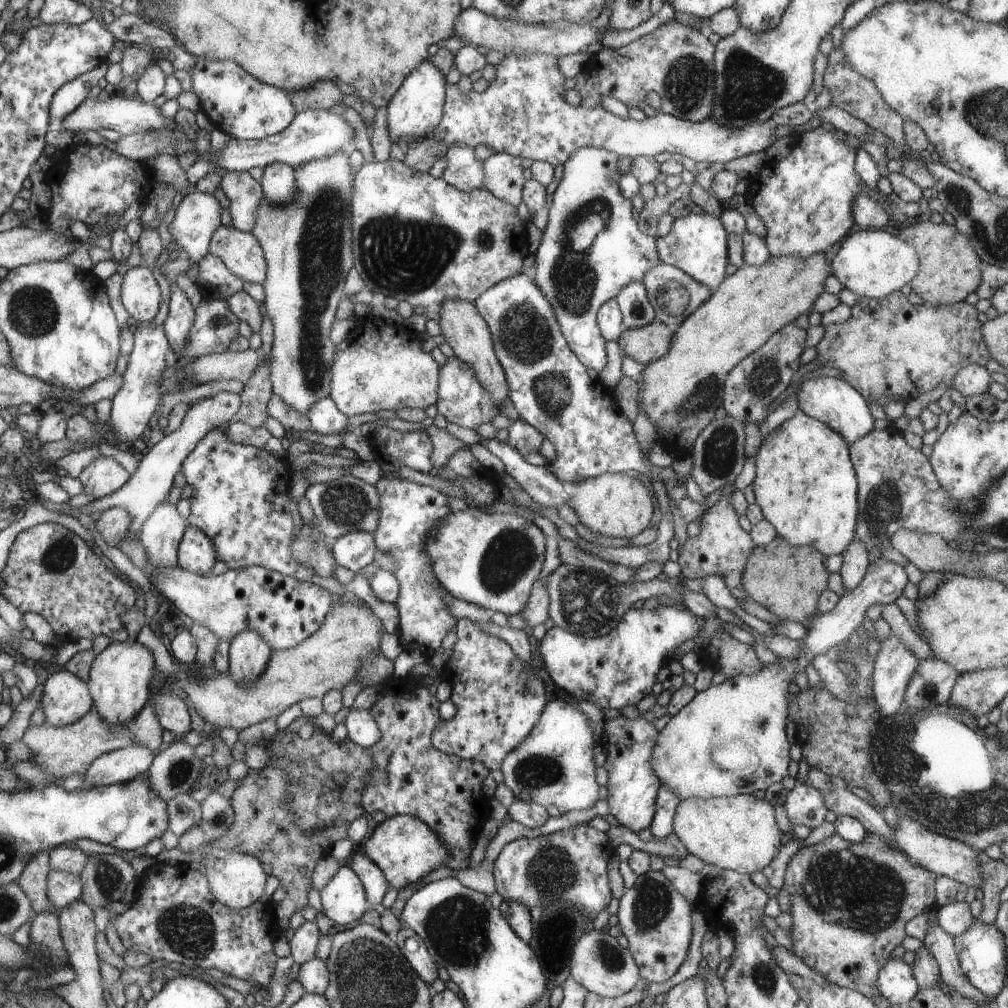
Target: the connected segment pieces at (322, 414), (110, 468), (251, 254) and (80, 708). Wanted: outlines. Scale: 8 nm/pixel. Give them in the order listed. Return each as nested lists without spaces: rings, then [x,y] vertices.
[[[328,396],[314,403],[307,416],[312,427],[320,434],[346,434],[347,416],[340,412],[336,403]]]
[[[101,456],[80,474],[79,480],[85,488],[84,494],[95,500],[104,499],[125,486],[130,474],[112,457]]]
[[[220,225],[212,235],[208,253],[223,260],[223,263],[243,281],[258,282],[262,284],[267,279],[269,265],[267,264],[265,251],[258,242],[257,237],[246,231],[239,231],[236,228],[228,228]]]
[[[66,669],[43,675],[41,706],[46,723],[65,727],[76,723],[93,710],[93,697],[89,685]]]

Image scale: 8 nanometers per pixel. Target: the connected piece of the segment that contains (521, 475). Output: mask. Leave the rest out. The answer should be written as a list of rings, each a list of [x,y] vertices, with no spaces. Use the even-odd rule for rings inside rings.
[[[487,439],[484,443],[478,443],[484,445],[494,456],[497,456],[501,463],[505,466],[505,472],[510,474],[518,482],[519,486],[526,491],[526,494],[538,502],[538,504],[543,504],[544,506],[560,506],[561,504],[569,504],[570,496],[566,490],[564,490],[564,484],[561,480],[551,471],[548,470],[545,466],[536,466],[530,464],[515,448],[510,446],[510,443],[504,442],[501,443],[494,439]]]

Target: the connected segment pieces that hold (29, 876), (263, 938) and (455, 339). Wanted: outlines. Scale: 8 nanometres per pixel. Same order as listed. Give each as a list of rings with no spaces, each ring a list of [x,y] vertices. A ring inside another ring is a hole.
[[[42,851],[28,859],[25,870],[17,878],[18,886],[27,894],[36,913],[50,911],[57,917],[59,910],[47,897],[47,876],[49,873],[49,851]]]
[[[156,862],[146,867],[137,877],[137,890],[134,902],[124,914],[111,914],[111,924],[114,924],[116,934],[121,938],[123,945],[128,950],[145,952],[154,961],[165,961],[186,971],[200,968],[210,970],[217,968],[230,976],[254,982],[262,992],[266,991],[271,983],[272,972],[275,972],[276,954],[274,954],[274,934],[281,932],[276,924],[272,903],[257,902],[250,908],[242,910],[229,909],[217,900],[208,887],[209,880],[198,867],[181,863],[176,868],[166,868],[161,862]]]
[[[460,299],[449,300],[441,304],[438,312],[440,313],[437,320],[441,328],[440,339],[445,340],[452,348],[454,357],[458,357],[464,364],[473,368],[474,374],[492,397],[493,403],[497,405],[498,409],[502,408],[502,404],[510,398],[511,392],[505,376],[505,369],[501,367],[496,349],[493,347],[492,330],[478,312],[476,303]]]

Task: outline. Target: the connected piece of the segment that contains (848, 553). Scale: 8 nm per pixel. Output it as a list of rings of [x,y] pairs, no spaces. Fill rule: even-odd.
[[[850,543],[842,553],[843,563],[839,570],[842,576],[844,595],[852,592],[862,582],[870,566],[869,556],[864,543]]]

